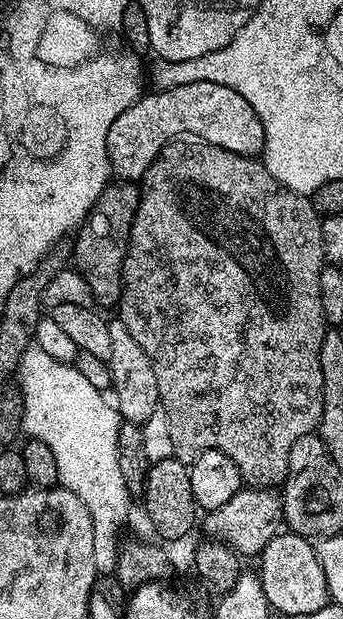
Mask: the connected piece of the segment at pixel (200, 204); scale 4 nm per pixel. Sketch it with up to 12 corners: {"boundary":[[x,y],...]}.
{"boundary":[[200,140],[119,319],[173,457],[280,487],[323,416],[322,215]]}

